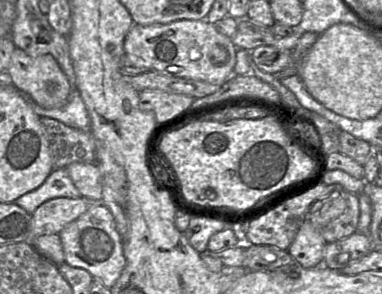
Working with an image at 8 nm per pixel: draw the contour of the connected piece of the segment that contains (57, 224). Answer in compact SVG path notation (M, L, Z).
M54 198L41 204L31 215L30 230L27 238L28 243L41 235L59 234L69 223L76 220L85 213L93 204L102 202L92 202L91 200L80 198Z

